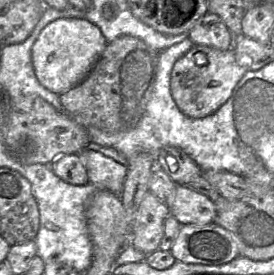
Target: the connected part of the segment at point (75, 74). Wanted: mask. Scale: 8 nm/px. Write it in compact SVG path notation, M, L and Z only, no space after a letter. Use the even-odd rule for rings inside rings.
M56 19L42 29L32 46L36 77L48 90L62 94L86 78L107 43L99 27L86 19Z

